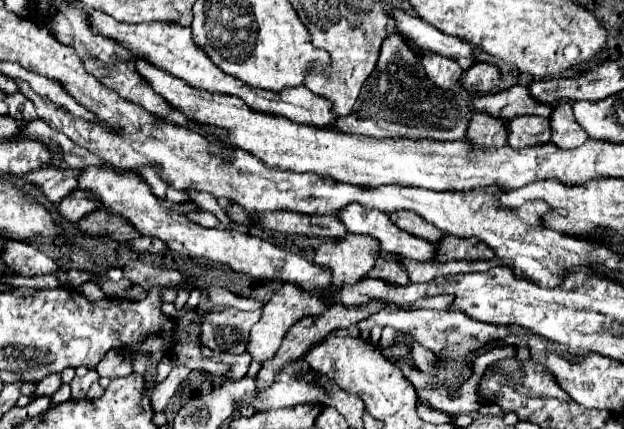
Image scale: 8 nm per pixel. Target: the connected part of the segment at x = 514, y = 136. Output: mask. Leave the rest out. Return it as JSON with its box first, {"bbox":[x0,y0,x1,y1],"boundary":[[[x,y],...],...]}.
{"bbox":[506,115,550,149],"boundary":[[[524,115],[512,119],[512,123],[506,125],[508,129],[508,145],[512,149],[524,149],[538,143],[550,141],[550,119],[538,117],[538,115]]]}

